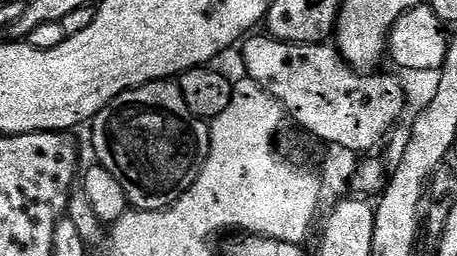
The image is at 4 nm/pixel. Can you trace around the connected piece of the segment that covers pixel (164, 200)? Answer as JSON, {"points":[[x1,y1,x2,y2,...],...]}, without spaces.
{"points":[[152,81,150,85,139,85,113,99,90,122,91,145,95,148,94,160,110,171,125,187,128,202,136,210,168,209,183,197,189,187,199,177,203,163,207,160,207,151,211,143,208,126,200,118,194,117,185,107,178,84,166,81]]}

